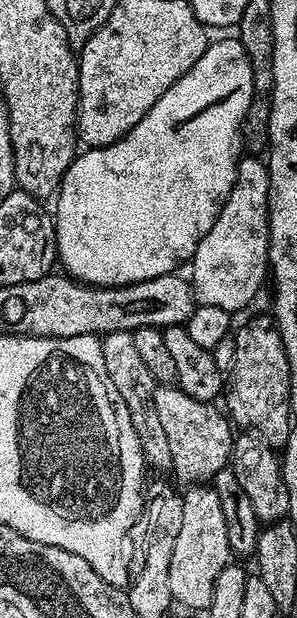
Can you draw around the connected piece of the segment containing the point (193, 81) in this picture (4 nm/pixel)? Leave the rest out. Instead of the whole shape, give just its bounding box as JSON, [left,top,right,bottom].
[53,36,254,286]

